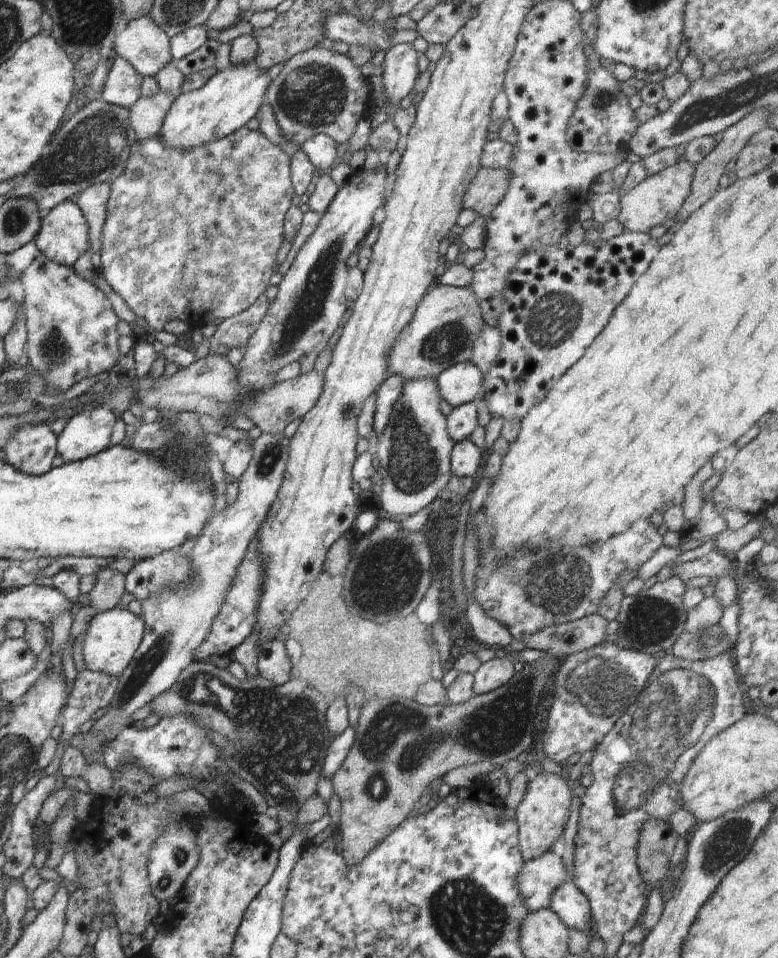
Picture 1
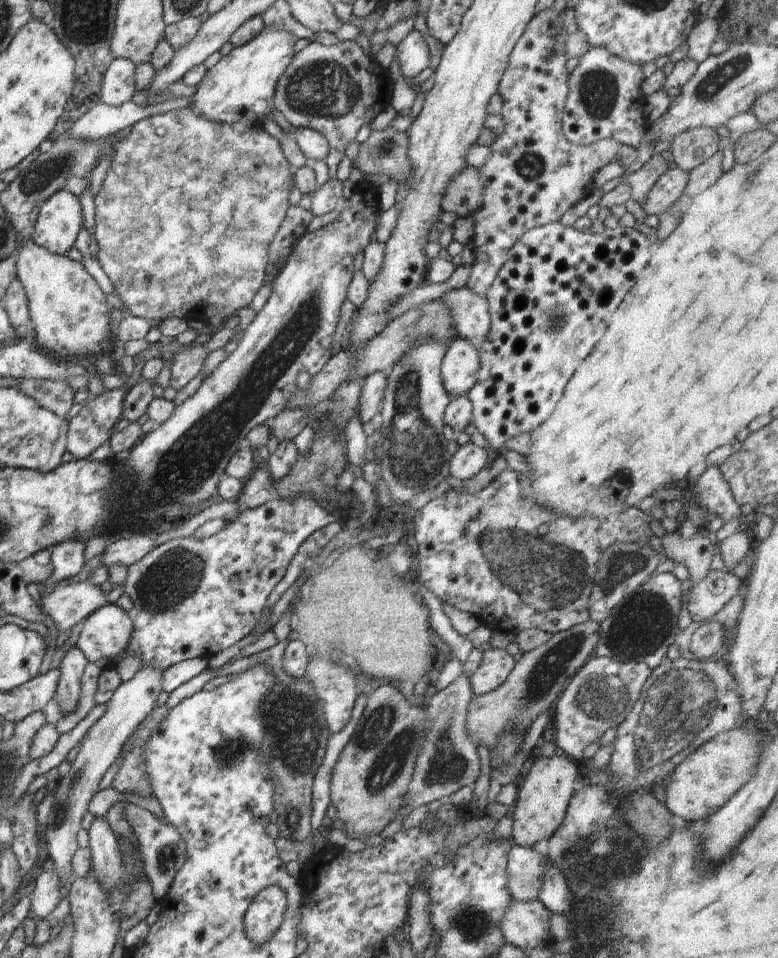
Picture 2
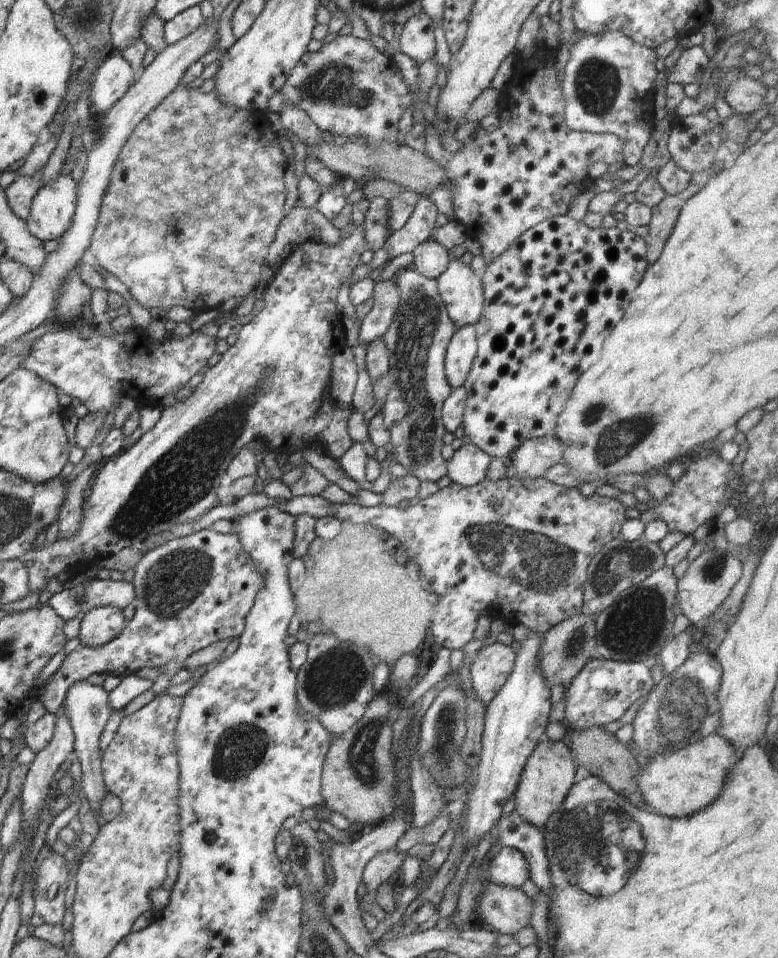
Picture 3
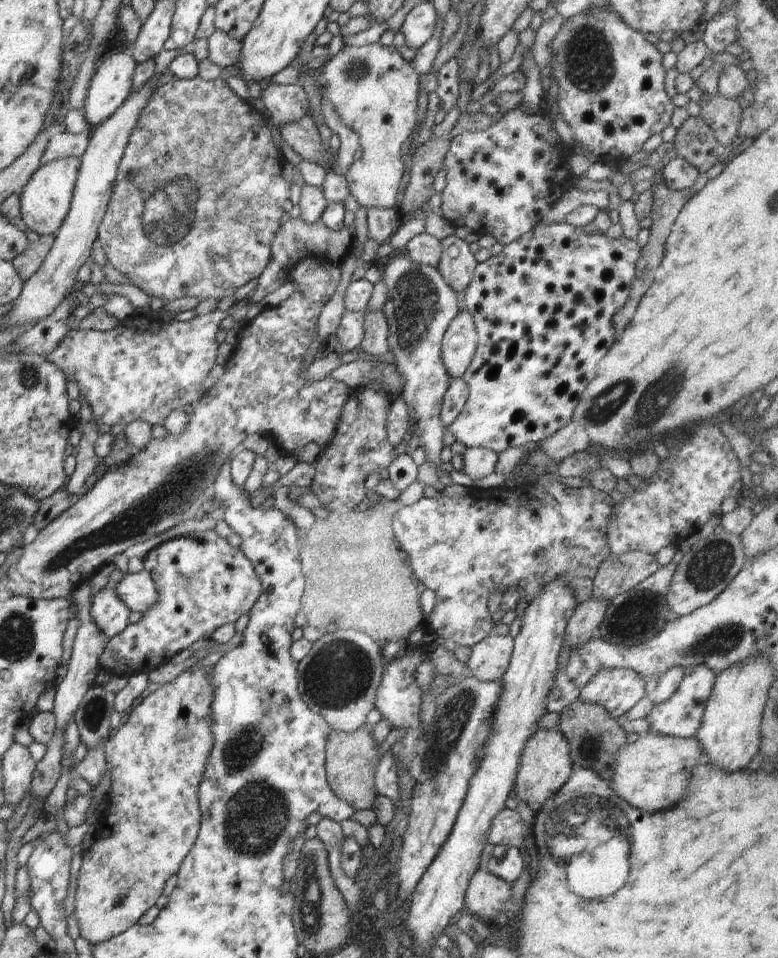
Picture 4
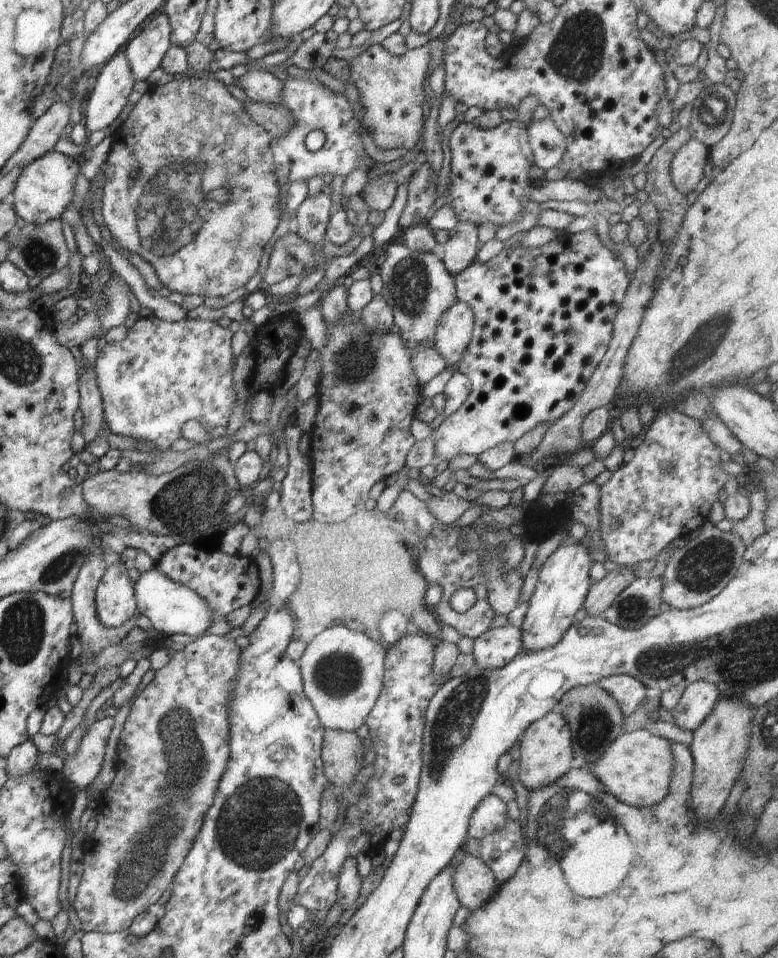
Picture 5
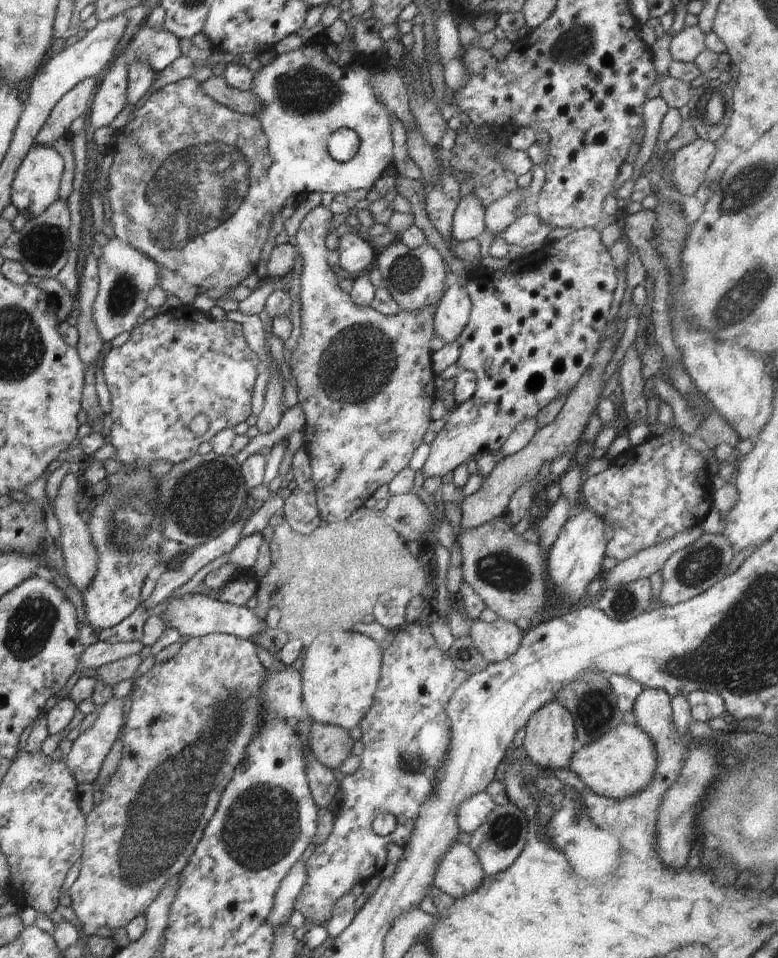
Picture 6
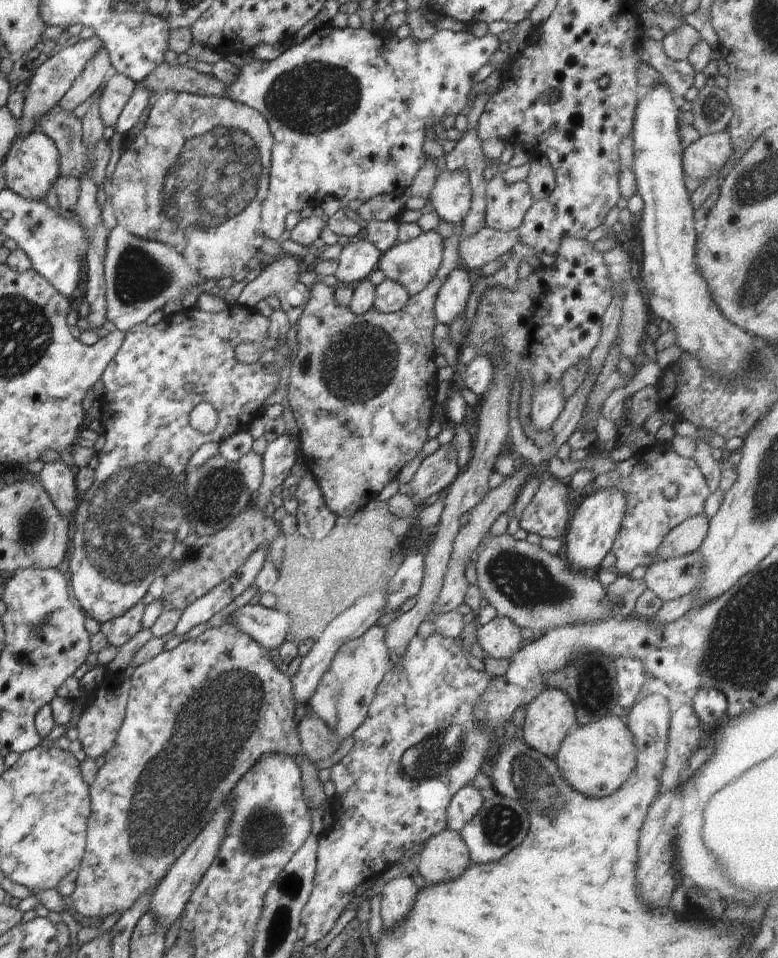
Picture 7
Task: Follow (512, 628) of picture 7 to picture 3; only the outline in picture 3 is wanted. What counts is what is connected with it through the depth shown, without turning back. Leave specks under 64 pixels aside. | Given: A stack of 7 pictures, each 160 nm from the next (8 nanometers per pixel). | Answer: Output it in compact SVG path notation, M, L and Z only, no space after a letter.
M496 642L474 652L468 659L472 686L485 711L496 693L506 684L516 657L512 647Z

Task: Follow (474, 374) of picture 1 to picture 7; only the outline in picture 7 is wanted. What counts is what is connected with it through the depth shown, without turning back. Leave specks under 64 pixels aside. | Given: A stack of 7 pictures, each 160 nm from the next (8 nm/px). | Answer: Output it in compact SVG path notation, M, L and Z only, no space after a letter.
M454 268L442 280L440 290L434 300L435 323L450 326L467 307L472 291L470 274L466 270Z

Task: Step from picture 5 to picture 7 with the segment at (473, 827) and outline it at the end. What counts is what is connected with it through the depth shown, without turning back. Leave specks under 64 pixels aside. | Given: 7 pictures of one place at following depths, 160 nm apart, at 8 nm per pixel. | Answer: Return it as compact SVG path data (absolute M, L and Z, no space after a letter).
M466 785L460 788L452 798L447 809L447 828L460 833L460 830L476 816L482 808L483 798L478 789Z

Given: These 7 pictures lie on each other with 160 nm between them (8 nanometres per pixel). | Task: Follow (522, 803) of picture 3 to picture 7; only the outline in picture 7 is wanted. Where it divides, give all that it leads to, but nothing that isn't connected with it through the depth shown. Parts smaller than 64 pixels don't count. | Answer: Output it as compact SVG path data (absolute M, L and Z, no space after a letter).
M545 686L544 690L526 707L522 738L527 746L553 759L560 750L560 744L566 738L566 734L577 726L576 708L572 698L562 690Z

